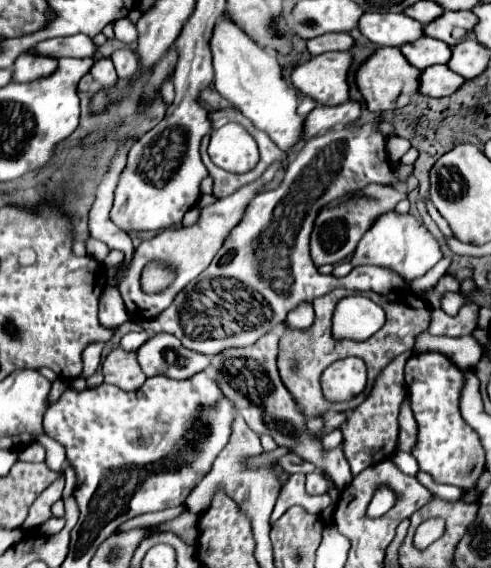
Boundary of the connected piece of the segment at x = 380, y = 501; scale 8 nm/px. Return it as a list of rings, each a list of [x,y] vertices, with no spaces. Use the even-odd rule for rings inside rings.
[[[381,485],[375,489],[373,493],[373,499],[367,507],[367,515],[369,517],[381,517],[385,515],[393,505],[397,503],[397,493],[393,489],[389,489],[387,485]]]

